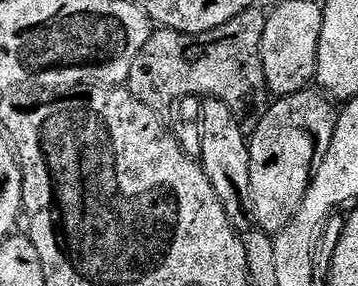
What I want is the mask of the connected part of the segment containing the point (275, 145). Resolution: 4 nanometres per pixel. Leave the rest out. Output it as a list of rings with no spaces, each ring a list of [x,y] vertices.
[[[306,88],[299,92],[294,92],[291,96],[280,96],[274,101],[274,103],[275,105],[273,105],[272,108],[260,118],[259,125],[255,128],[255,133],[250,133],[249,136],[249,158],[251,159],[249,162],[249,186],[251,187],[249,212],[253,217],[254,223],[256,220],[256,222],[259,223],[256,225],[268,234],[279,234],[283,232],[291,221],[295,219],[296,213],[299,211],[303,200],[308,199],[313,169],[316,167],[317,161],[324,156],[327,150],[329,150],[330,140],[333,138],[339,113],[336,105],[332,103],[326,95],[320,94],[313,88]]]

